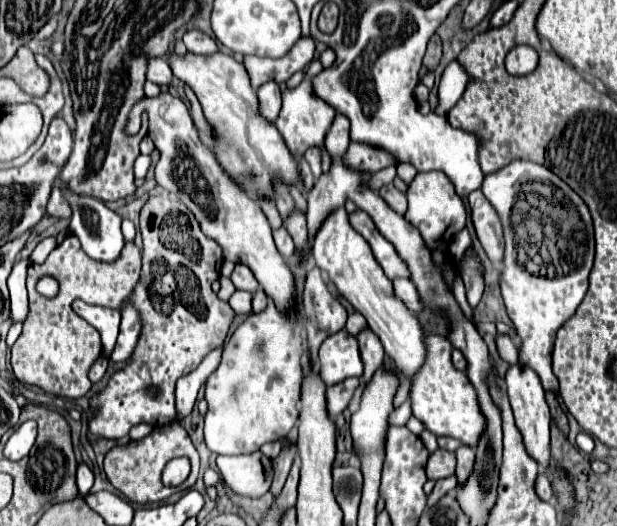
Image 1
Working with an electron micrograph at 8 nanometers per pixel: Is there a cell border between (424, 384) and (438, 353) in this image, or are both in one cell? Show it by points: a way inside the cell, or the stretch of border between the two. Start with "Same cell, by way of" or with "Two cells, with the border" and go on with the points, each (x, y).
Same cell, by way of (437, 371)

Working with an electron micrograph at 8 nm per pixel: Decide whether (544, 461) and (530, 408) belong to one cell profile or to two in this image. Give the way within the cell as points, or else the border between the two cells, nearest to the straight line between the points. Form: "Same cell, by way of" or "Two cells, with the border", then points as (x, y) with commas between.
Same cell, by way of (532, 438)

